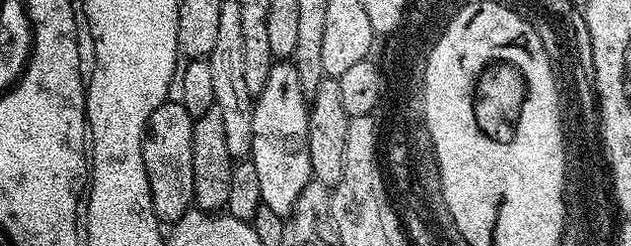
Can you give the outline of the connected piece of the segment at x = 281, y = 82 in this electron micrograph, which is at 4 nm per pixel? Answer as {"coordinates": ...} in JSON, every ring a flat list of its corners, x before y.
{"coordinates":[[280,59,273,64,270,76,266,79,266,87,254,98,254,143,252,144,251,161,254,171,258,171,258,187,262,190,262,204,270,207,277,215,285,219,291,218,294,203,298,203,298,195,302,195,302,187,312,180,310,171,310,147,308,146,308,106,309,98,302,91,302,79,298,79,298,71,291,60]]}

